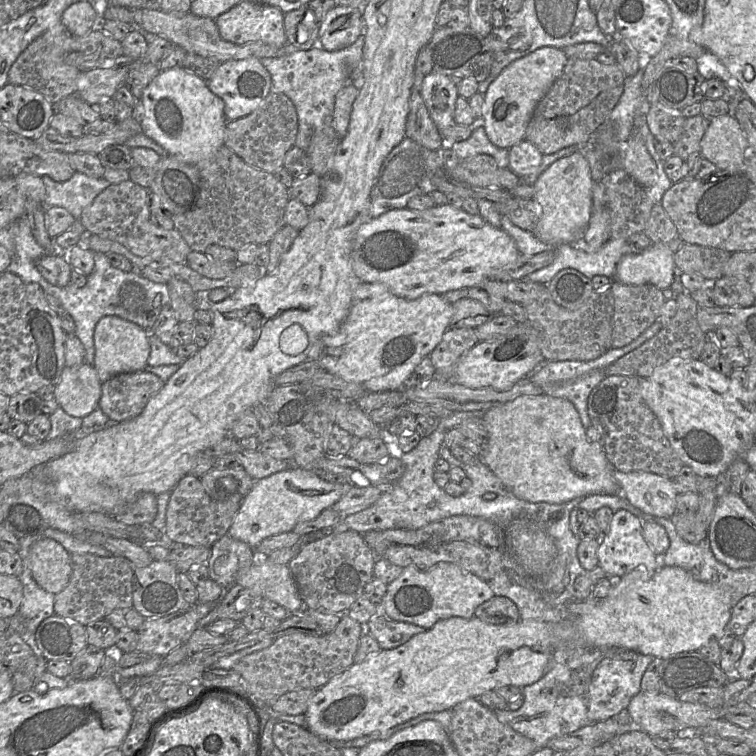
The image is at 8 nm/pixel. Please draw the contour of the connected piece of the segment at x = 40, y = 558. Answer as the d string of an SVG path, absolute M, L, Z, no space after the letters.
M51 538L41 539L32 545L30 568L36 583L55 595L67 586L72 574L70 554Z

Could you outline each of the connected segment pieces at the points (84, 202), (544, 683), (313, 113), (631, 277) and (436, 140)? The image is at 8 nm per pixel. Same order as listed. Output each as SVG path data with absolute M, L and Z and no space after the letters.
M76 171L64 182L56 182L44 175L41 179L45 186L43 206L59 206L68 210L76 221L79 221L84 208L111 184L102 178L93 178Z
M582 638L561 642L552 663L536 682L522 688L524 703L517 710L494 710L498 720L530 738L537 748L546 747L556 737L572 733L583 726L609 719L626 709L630 700L641 691L642 676L655 657L619 647L592 647Z
M364 35L351 46L327 51L316 45L309 50L290 50L278 57L262 58L261 63L271 76L271 92L286 95L294 104L298 116L295 145L307 151L312 135L318 128L332 126L342 139L349 126L352 105L360 89L350 83L352 71L362 72Z
M654 244L639 253L624 255L617 264L615 278L627 285L653 284L660 290L671 287L675 277L674 252Z
M412 89L406 122L406 137L429 150L441 150L448 144L432 121L421 93Z

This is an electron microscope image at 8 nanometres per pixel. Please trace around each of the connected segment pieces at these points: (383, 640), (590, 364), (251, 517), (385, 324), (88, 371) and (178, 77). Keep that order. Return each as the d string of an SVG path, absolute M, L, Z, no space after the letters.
M381 609L364 625L364 628L365 633L376 639L383 650L396 648L416 634L426 631L425 628L412 623L392 620L386 617Z
M656 321L646 329L637 339L622 348L611 348L601 357L591 361L565 360L556 362L543 362L531 375L530 380L541 387L543 392L549 396L569 400L577 409L581 422L587 430L591 425L587 403L591 391L605 379L605 370L619 358L643 345L646 341L654 337L667 321Z
M291 467L284 471L274 473L268 477L255 481L253 488L244 497L243 501L241 502L240 508L228 530L228 535L236 540L247 543L251 548L255 549L264 539L270 536L278 535L280 533L292 531L298 523L304 522L304 521L310 521L316 518L323 510L327 508L331 508L335 503L337 503L342 497L342 495L350 488L351 487L349 487L348 484L327 482L324 479L322 479L320 476L318 476L316 472L311 471L311 470L305 470L299 467Z
M361 282L354 292L353 302L346 320L334 335L320 337L312 347L307 360L318 363L321 369L344 380L363 385L369 392L398 390L403 387L422 359L429 356L450 327L452 303L439 294L424 294L408 300L394 295L382 283Z
M93 365L65 366L55 385L54 397L67 414L84 418L99 407L101 387Z
M183 67L160 70L143 90L141 102L142 133L162 146L169 155L195 164L211 158L225 144L228 121L224 115L224 101L209 89L205 80Z

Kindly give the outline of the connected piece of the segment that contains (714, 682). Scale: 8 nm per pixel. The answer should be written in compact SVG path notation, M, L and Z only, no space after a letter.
M700 651L680 652L669 658L663 659L660 669L660 692L673 699L678 699L682 694L700 687L723 687L728 683L726 673L710 661Z

